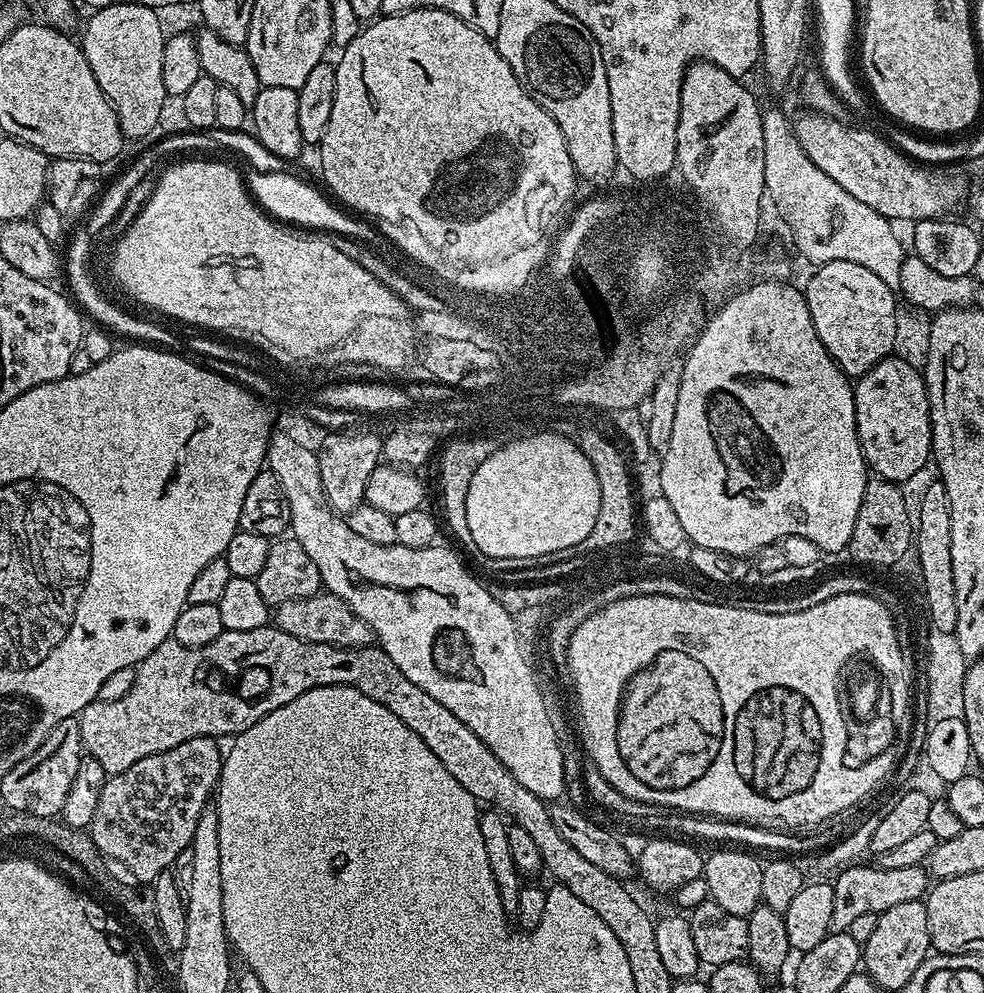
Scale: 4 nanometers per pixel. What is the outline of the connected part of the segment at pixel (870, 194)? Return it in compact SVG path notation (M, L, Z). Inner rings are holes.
M806 112L794 122L794 131L799 144L806 151L807 156L823 173L829 174L834 182L842 186L848 194L860 202L878 211L888 220L899 222L908 220L939 220L953 215L956 207L963 205L966 200L964 180L960 176L947 176L944 172L931 172L931 167L921 166L905 156L887 137L878 136L876 133L864 128L848 126L825 113Z

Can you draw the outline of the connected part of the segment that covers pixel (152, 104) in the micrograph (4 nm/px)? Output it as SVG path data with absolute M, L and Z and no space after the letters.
M122 2L118 6L95 9L84 24L84 33L78 43L84 52L102 94L112 103L112 109L125 137L148 136L160 124L164 100L169 99L166 86L162 86L162 50L166 31L160 25L161 13L138 2Z

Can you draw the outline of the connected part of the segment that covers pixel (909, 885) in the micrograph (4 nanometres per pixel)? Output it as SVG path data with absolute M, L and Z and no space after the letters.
M857 862L841 868L835 873L832 889L834 890L834 915L831 916L833 932L846 932L850 922L855 922L862 914L879 916L890 910L890 906L899 906L902 902L924 900L930 887L930 876L921 866L906 866L899 870L882 868L875 863Z

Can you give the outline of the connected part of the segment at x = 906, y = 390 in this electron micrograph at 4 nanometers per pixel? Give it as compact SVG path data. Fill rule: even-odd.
M895 354L878 362L865 376L855 381L856 429L860 448L864 451L864 462L879 479L899 482L922 470L932 460L932 431L928 413L928 395L919 367L903 361Z

